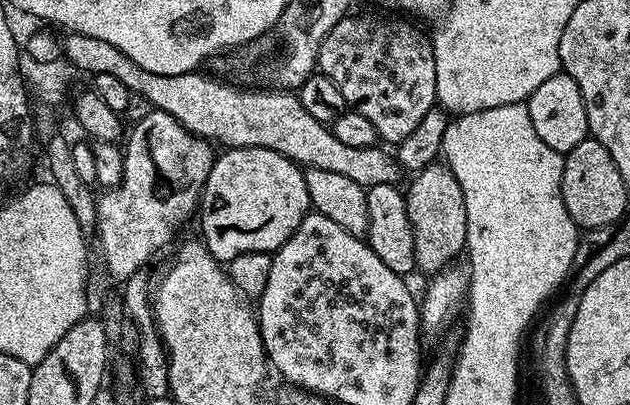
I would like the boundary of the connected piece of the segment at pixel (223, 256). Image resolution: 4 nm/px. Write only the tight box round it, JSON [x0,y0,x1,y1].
[199,147,310,263]

